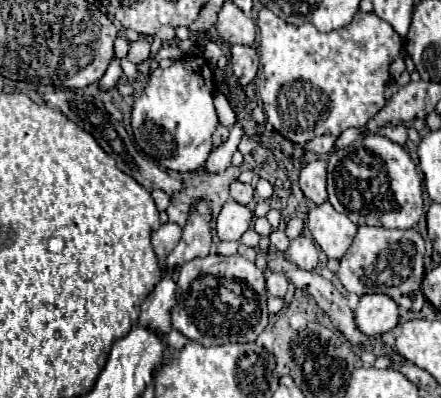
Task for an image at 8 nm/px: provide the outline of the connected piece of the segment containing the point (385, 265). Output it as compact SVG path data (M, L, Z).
M360 226L358 234L340 260L338 278L344 284L344 288L352 294L388 294L396 300L400 308L406 310L422 310L422 278L424 278L424 238L416 230L388 230L382 226Z

